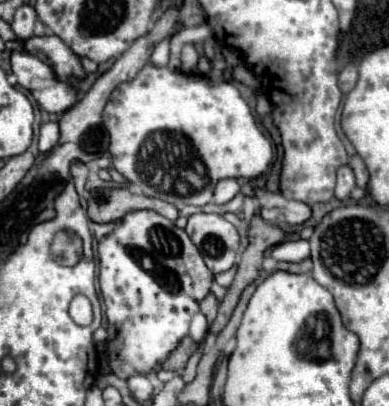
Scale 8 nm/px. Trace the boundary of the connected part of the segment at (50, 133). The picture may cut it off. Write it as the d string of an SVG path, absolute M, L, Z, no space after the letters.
M45 123L41 125L41 133L39 133L39 151L47 153L55 147L55 141L59 141L59 127L57 123Z

